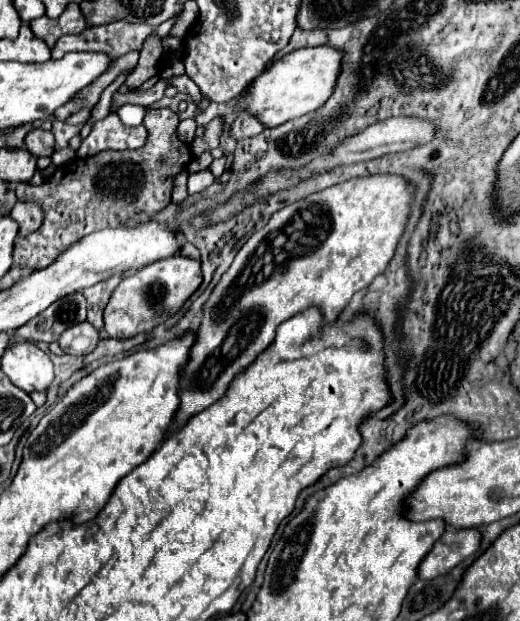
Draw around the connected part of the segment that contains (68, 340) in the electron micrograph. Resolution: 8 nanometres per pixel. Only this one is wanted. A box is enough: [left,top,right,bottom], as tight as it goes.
[58,322,100,356]

